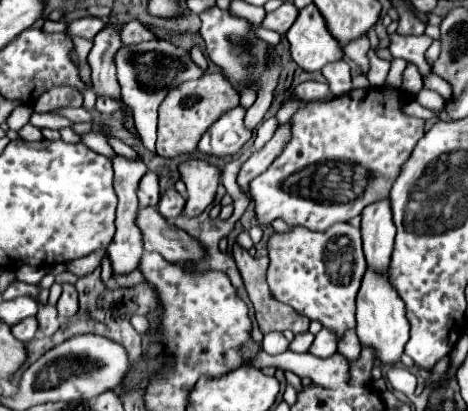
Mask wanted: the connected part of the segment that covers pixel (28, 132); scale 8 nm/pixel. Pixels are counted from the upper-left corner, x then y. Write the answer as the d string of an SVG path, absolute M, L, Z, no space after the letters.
M24 125L20 131L20 137L24 139L24 141L40 141L42 139L42 131L38 129L38 127L34 127L34 125Z

